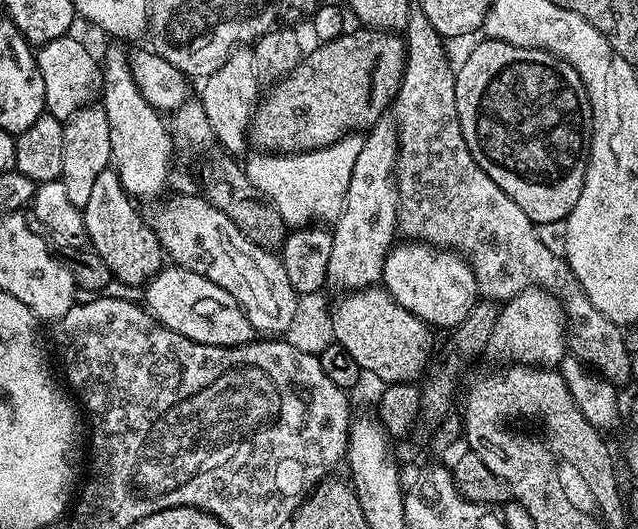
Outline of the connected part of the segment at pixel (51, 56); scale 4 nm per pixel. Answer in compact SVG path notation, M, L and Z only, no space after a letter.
M74 36L56 38L47 44L43 44L36 51L37 67L43 76L43 92L45 93L45 109L51 116L62 120L68 120L75 112L79 112L84 106L96 103L101 92L101 62L93 59L93 54Z

